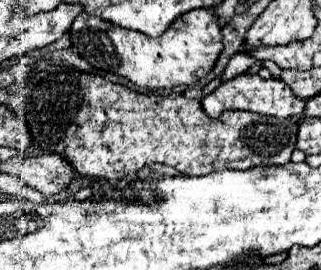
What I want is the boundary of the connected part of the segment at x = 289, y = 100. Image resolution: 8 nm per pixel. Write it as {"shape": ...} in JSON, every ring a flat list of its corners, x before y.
{"shape":[[238,75,230,81,224,81,220,87,216,87,212,93,202,97,202,107,208,117,218,117,226,109,240,109,240,111,254,111,260,115,272,115,272,117,288,117,294,113,304,111,302,99,298,99,286,83,280,79,262,79,260,75]]}

